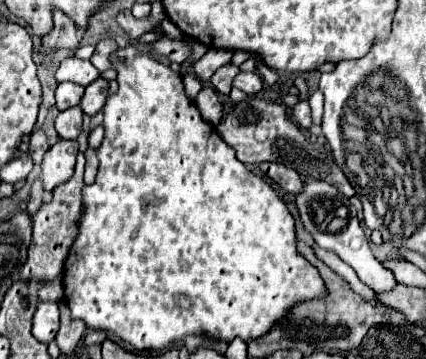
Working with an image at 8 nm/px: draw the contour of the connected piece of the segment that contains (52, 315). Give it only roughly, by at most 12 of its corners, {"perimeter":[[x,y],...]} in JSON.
{"perimeter":[[39,303],[33,315],[33,337],[41,343],[59,331],[57,303]]}

